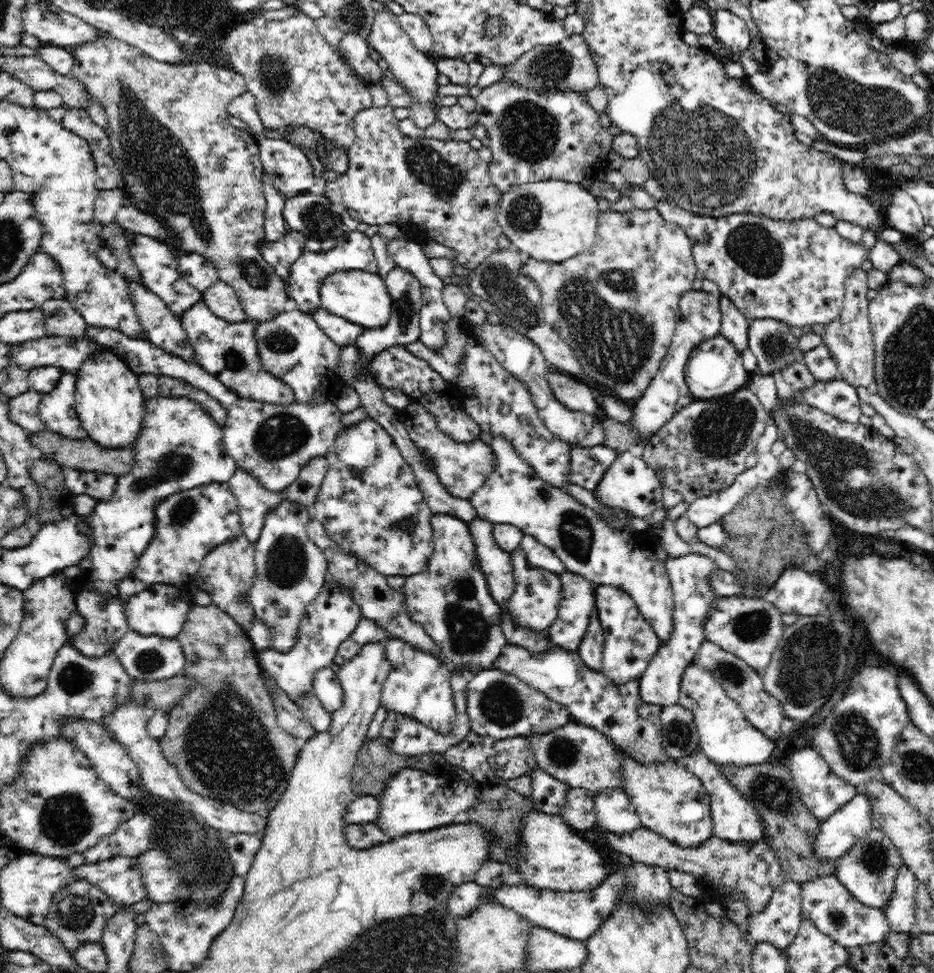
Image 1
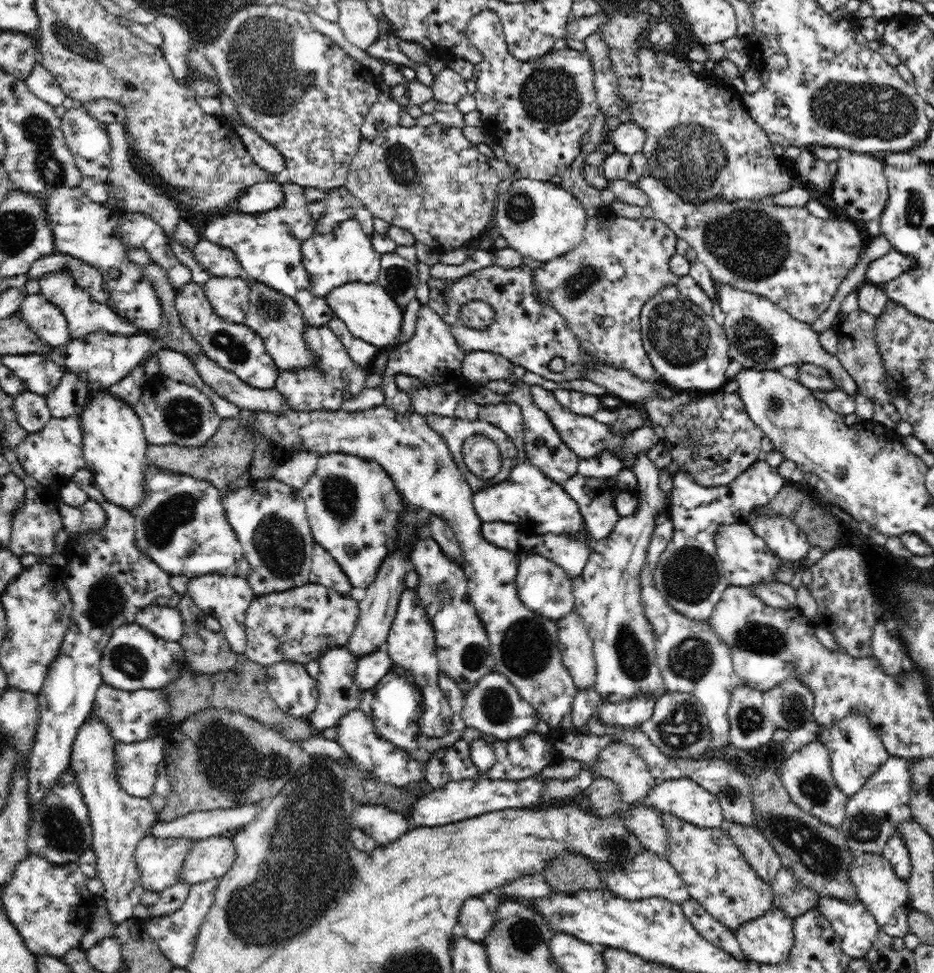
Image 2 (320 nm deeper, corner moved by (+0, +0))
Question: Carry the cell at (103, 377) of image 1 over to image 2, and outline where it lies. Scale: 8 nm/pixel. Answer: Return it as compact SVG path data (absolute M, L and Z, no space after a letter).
M100 390L87 405L84 404L80 418L85 468L94 475L94 483L105 500L128 512L133 511L147 498L144 482L150 468L146 457L150 445L138 415L130 404L112 397L107 390Z

